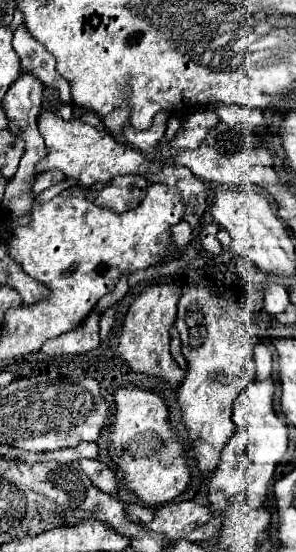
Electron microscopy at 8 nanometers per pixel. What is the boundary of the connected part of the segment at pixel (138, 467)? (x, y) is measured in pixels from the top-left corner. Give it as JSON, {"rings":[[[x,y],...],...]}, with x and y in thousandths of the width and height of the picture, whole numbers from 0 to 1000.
{"rings":[[[402,705],[382,712],[389,752],[368,770],[368,832],[409,850],[436,893],[490,915],[571,911],[611,897],[639,875],[625,806],[571,770],[571,745],[551,723],[483,705]]]}

